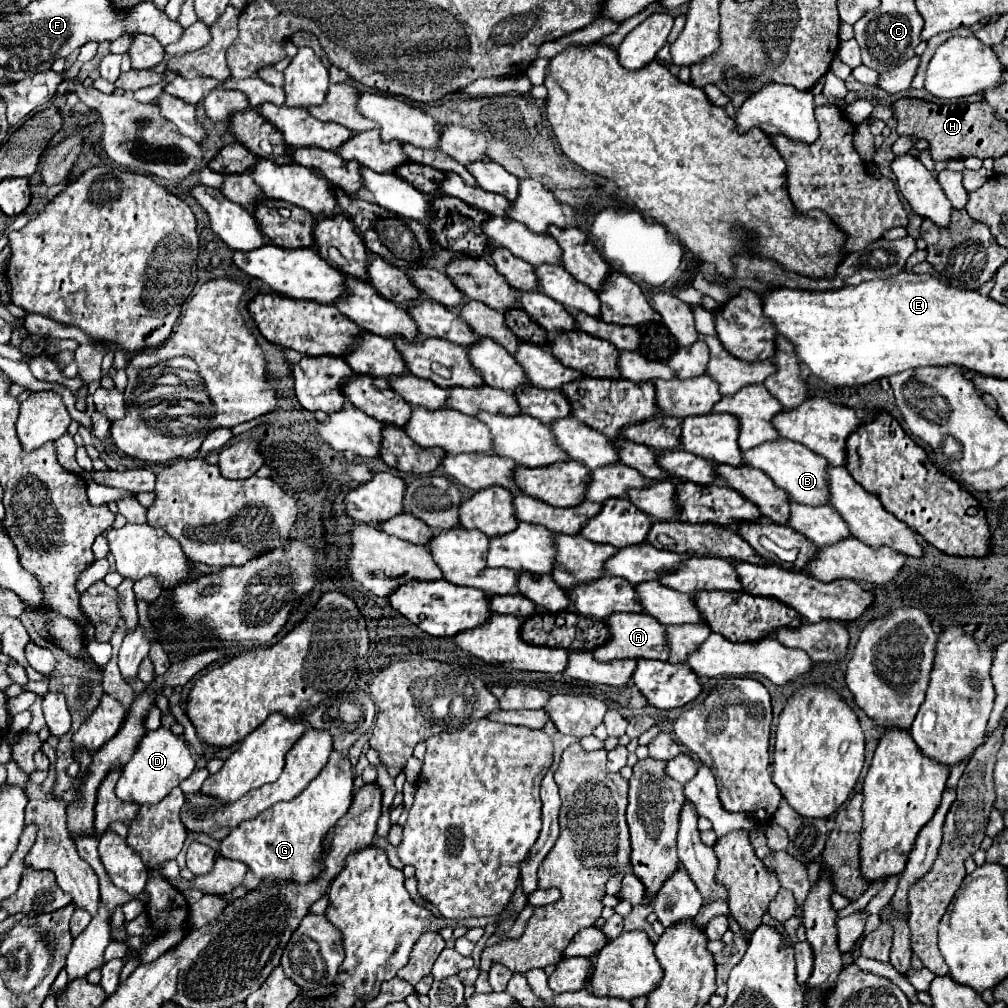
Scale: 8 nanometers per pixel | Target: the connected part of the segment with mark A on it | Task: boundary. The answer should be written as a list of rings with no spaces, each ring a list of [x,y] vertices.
[[[616,614],[616,616],[612,616],[612,620],[608,620],[608,628],[612,628],[612,644],[604,644],[604,648],[596,648],[596,652],[592,652],[596,656],[596,660],[600,660],[600,662],[626,660],[626,658],[668,660],[668,656],[670,656],[664,624],[656,622],[648,614]]]

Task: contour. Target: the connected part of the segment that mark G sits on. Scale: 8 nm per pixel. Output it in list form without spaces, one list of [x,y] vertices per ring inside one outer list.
[[[332,752],[328,764],[322,772],[290,802],[280,802],[262,812],[256,820],[248,820],[236,828],[220,844],[220,856],[230,860],[240,860],[250,866],[258,878],[290,878],[308,882],[316,878],[322,870],[322,838],[328,828],[332,828],[352,804],[352,766],[348,752]]]

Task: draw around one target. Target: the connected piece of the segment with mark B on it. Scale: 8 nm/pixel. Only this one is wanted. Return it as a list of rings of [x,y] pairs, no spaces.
[[[780,438],[776,442],[762,444],[760,448],[752,448],[752,452],[744,452],[744,462],[764,470],[778,488],[784,488],[790,498],[798,504],[806,506],[824,506],[830,502],[830,492],[828,492],[828,460],[810,448],[790,442],[786,438]]]

